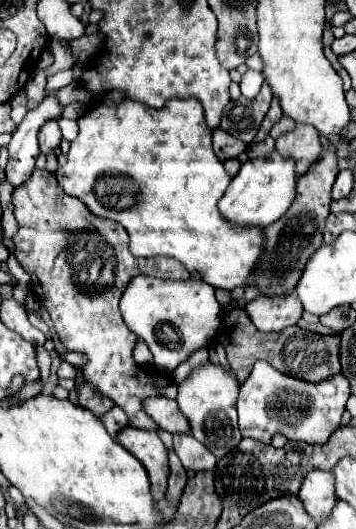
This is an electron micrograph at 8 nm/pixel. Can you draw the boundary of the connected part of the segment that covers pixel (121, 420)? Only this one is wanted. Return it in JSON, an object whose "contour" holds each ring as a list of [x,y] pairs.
{"contour":[[[115,405],[111,411],[107,411],[107,415],[103,415],[101,421],[103,421],[103,427],[107,429],[107,433],[109,433],[111,437],[115,437],[123,427],[129,425],[125,411],[123,411],[121,407],[117,407],[117,405]]]}

